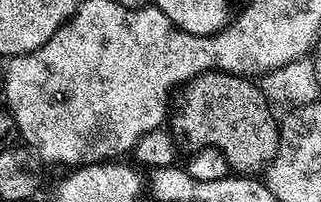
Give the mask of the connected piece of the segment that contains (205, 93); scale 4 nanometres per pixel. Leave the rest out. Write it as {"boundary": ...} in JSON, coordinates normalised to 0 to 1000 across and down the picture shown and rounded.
{"boundary":[[[660,342],[604,371],[589,406],[567,416],[564,446],[542,475],[539,525],[526,550],[526,644],[548,713],[567,743],[573,728],[583,757],[673,728],[701,757],[723,851],[791,871],[850,797],[869,733],[872,614],[863,604],[860,559],[838,535],[810,416],[794,401],[779,411],[769,391],[779,386],[692,342]]]}

